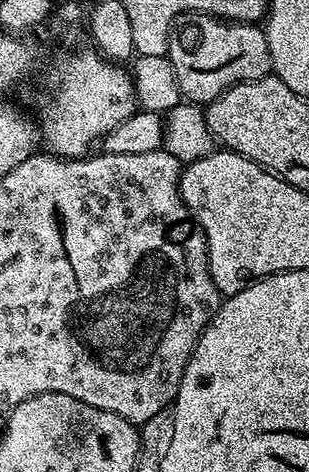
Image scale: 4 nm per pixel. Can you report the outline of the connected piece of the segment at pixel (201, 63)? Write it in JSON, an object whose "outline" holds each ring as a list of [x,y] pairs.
{"outline":[[[188,16],[172,32],[166,57],[177,71],[180,94],[200,107],[216,101],[226,89],[243,81],[259,81],[272,72],[266,32],[258,24],[225,21],[222,17]]]}

